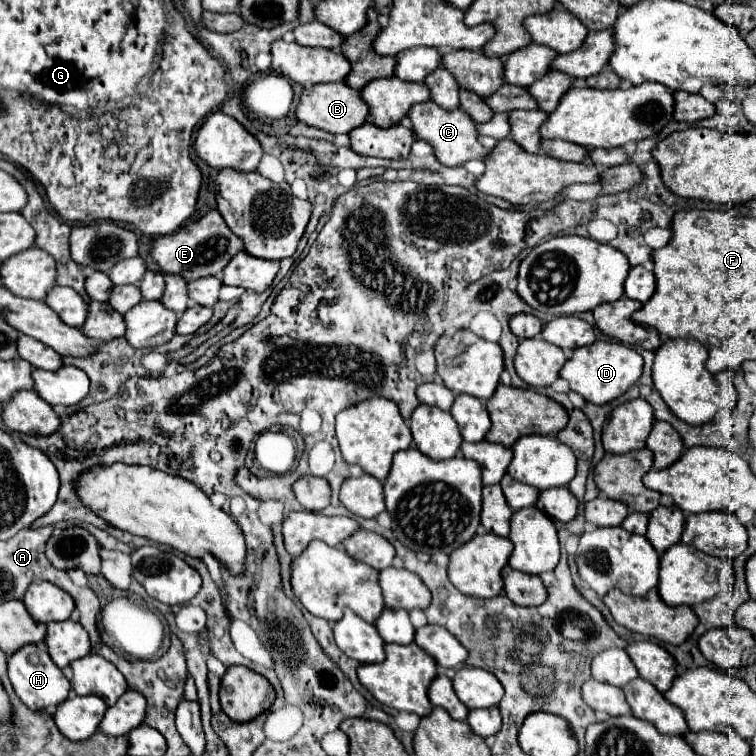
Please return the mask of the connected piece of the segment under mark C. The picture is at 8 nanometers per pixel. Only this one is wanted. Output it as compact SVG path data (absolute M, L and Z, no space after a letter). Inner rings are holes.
M423 101L423 103L417 103L409 109L407 119L411 121L413 135L433 147L433 153L441 165L457 167L469 159L481 159L489 151L483 145L479 145L475 123L471 123L471 119L467 119L467 115L463 115L463 111L459 111L459 109L445 111L445 109L439 109L437 103Z

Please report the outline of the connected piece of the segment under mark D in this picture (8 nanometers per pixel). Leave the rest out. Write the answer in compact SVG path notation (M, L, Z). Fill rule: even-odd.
M595 341L593 345L575 349L573 357L563 365L561 377L569 381L571 391L583 395L585 401L595 405L605 405L621 397L641 377L641 371L643 371L643 357L635 349L623 343Z

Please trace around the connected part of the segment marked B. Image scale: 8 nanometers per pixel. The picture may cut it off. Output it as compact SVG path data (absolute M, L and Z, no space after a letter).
M319 83L319 85L305 85L299 97L299 105L295 109L295 117L301 123L323 129L327 133L349 133L351 129L367 121L369 111L361 99L361 93L347 87L345 83Z

